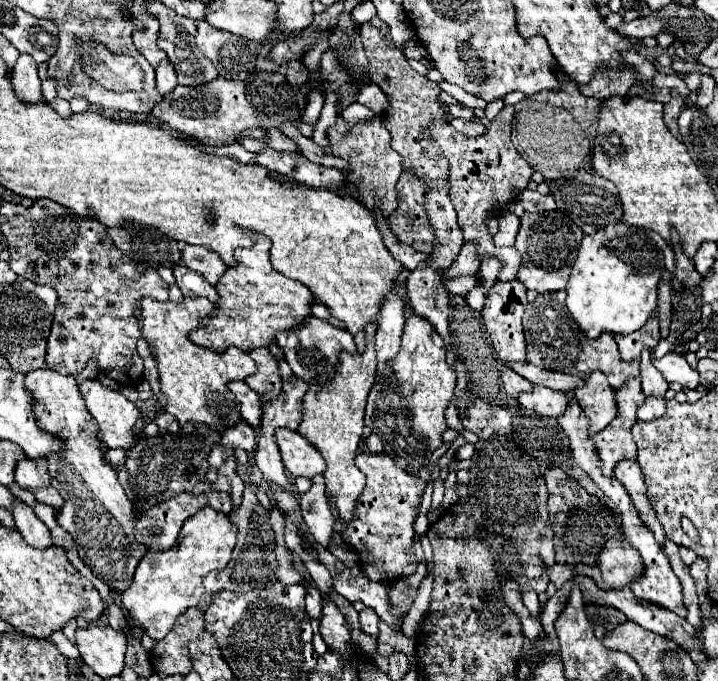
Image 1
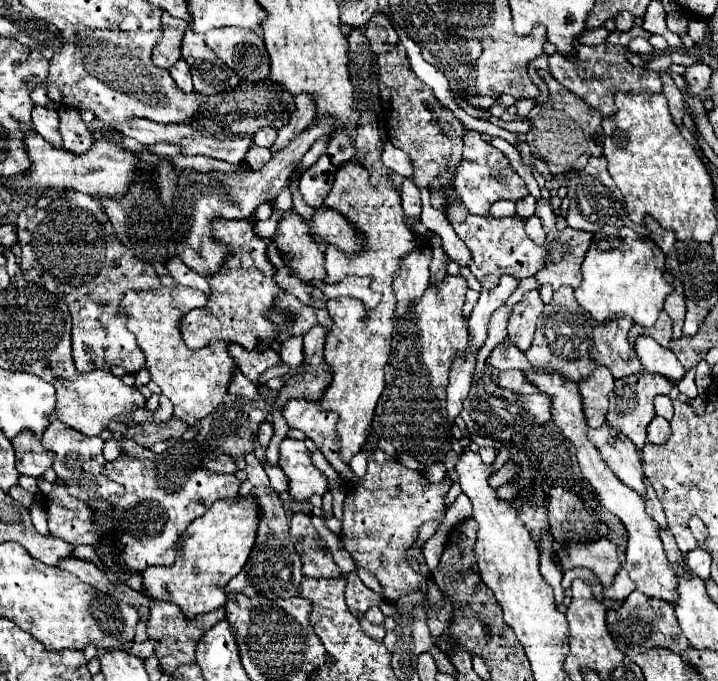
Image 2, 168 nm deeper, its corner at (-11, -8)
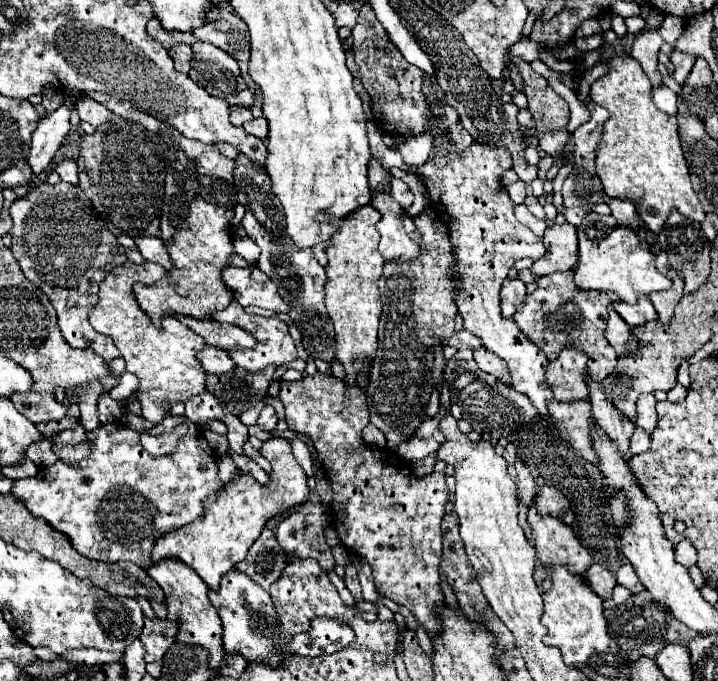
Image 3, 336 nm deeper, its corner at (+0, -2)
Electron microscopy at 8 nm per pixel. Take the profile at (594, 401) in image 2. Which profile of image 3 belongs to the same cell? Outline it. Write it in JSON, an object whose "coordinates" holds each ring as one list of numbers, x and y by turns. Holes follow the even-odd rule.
{"coordinates":[[562,350,556,362,548,364,546,378,552,384,554,398,560,402,570,400,586,400,588,386,584,380,588,356,580,354,580,350]]}

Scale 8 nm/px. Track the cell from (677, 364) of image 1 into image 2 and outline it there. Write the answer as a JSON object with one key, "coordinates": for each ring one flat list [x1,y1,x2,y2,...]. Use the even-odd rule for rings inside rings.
{"coordinates":[[639,336,637,344,635,344,635,352,649,372,661,374,667,380,671,380,673,384,677,384,679,380,685,378,687,370,681,366,681,362,675,358,675,354,669,348,659,346,655,340,651,340,647,336]]}

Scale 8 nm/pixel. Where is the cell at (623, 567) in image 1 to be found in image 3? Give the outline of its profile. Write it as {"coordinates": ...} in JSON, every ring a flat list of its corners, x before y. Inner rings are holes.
{"coordinates":[[536,504,528,508,528,526,532,528,536,558,544,566,566,566,572,574,584,574,592,564,592,554,580,544,572,528,554,516,540,516]]}

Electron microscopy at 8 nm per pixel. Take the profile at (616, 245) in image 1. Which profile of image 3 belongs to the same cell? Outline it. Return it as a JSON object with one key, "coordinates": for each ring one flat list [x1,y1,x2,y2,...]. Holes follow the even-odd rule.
{"coordinates":[[596,212,588,214,578,228,578,242,580,254,574,280,580,290,616,292,620,300,634,304,638,300,638,294,668,290,668,286,672,286,670,278,656,270,656,258,650,252,648,242,632,228,616,224,612,216,600,216]]}

